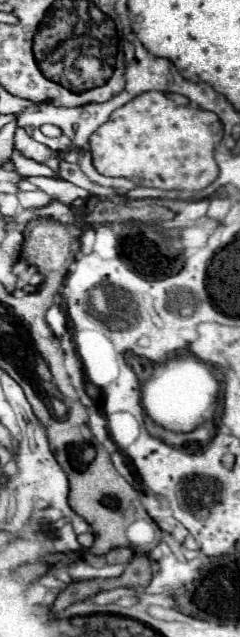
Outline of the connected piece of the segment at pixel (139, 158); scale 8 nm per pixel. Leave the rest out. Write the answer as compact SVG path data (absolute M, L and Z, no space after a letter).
M148 91L148 93L142 93L138 95L136 99L128 101L126 105L118 107L112 117L100 125L92 137L90 137L90 153L94 157L94 167L102 173L102 175L108 175L108 177L126 177L130 179L134 185L140 185L140 187L156 187L156 189L166 189L166 191L188 191L188 193L194 193L194 191L202 191L206 189L210 183L214 183L218 179L218 165L216 165L216 159L214 159L214 153L216 153L216 145L220 143L222 139L222 121L218 119L216 113L212 111L204 111L192 103L188 103L188 99L184 99L184 95L172 95L172 93L160 93L160 91Z

